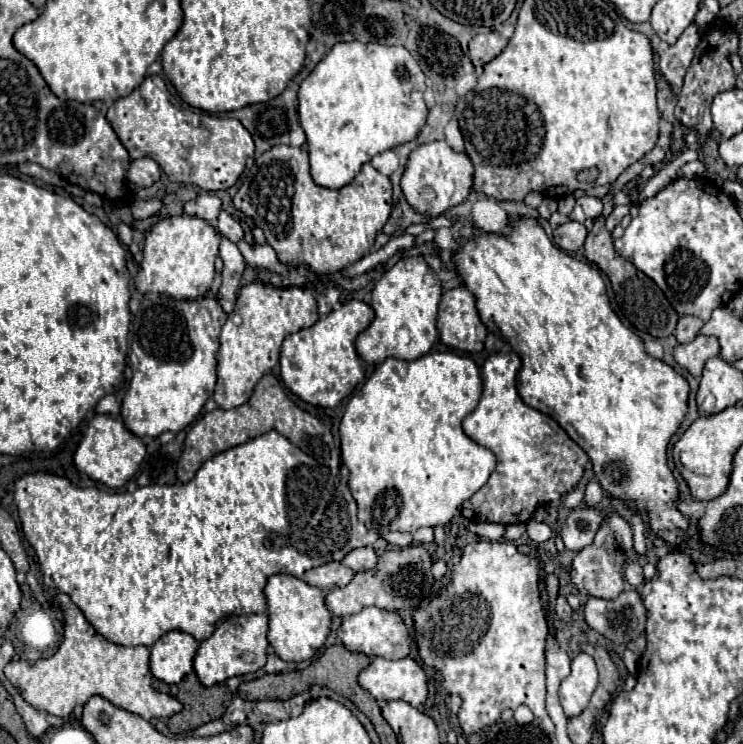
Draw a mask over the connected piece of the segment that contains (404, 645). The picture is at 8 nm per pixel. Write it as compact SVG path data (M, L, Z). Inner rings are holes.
M365 607L359 613L345 617L341 627L337 629L337 637L349 651L359 651L359 653L365 653L367 657L381 655L385 659L403 659L411 651L409 629L403 623L401 615L379 607Z

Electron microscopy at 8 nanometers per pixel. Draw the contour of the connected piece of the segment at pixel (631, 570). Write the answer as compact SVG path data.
M631 561L625 565L625 579L631 587L641 587L645 577L643 577L643 571L641 571L641 565L637 561Z

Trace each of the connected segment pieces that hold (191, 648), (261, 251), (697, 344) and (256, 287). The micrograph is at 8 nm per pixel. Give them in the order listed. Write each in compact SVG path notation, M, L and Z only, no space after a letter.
M183 631L165 633L151 649L151 673L165 683L179 683L191 669L199 641Z
M239 241L239 251L243 253L245 261L251 267L259 267L259 269L267 269L273 271L277 275L285 275L289 273L289 267L285 267L285 263L281 263L273 251L271 245L249 245L245 241Z
M697 335L697 339L693 339L691 343L677 345L673 351L673 357L679 363L679 367L687 369L695 377L701 375L705 361L717 355L719 355L719 341L707 335Z
M249 283L241 287L237 303L221 329L221 347L217 351L217 385L213 399L221 409L235 409L249 401L257 381L279 363L281 343L289 333L311 327L317 321L317 301L309 287L273 287L271 283Z

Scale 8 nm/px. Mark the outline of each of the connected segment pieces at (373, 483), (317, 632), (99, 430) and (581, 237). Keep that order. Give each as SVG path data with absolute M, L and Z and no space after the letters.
M455 351L427 353L415 361L385 359L365 381L361 391L353 393L341 425L341 460L349 469L349 489L359 507L359 519L377 533L409 531L419 527L447 525L475 491L479 491L495 469L495 455L469 439L461 423L477 407L483 391L483 379L475 361Z
M271 575L265 587L269 611L269 643L283 661L311 659L327 641L331 631L331 611L325 605L325 591L307 585L293 575Z
M95 415L89 421L87 433L75 451L75 467L85 471L95 482L117 490L124 486L139 469L145 457L145 445L125 425L121 415Z
M569 221L565 225L559 225L555 229L555 235L553 235L553 241L557 247L561 247L563 251L579 251L585 243L585 237L587 237L587 229L585 225L581 223L575 223L575 221Z

